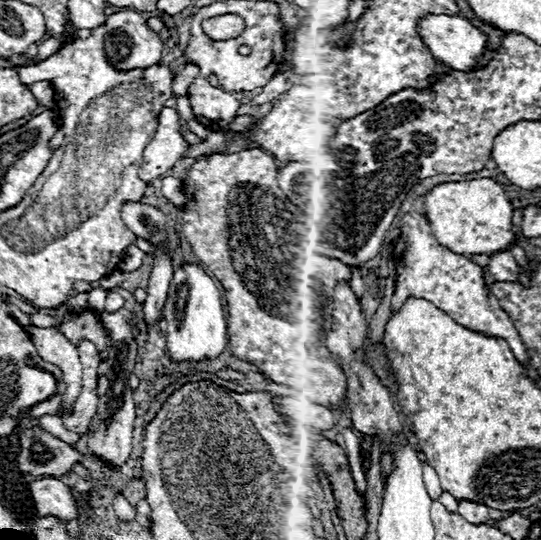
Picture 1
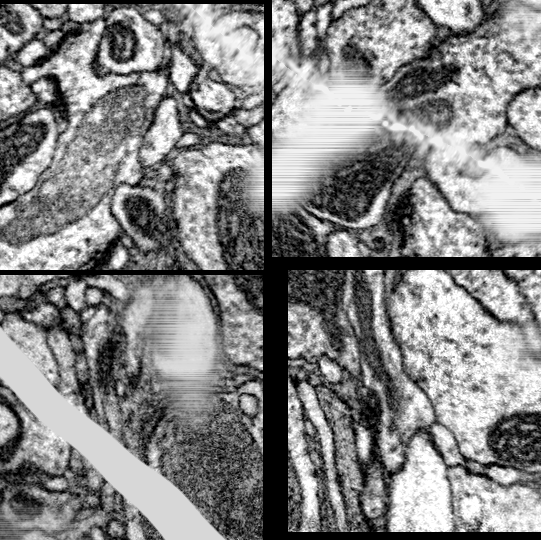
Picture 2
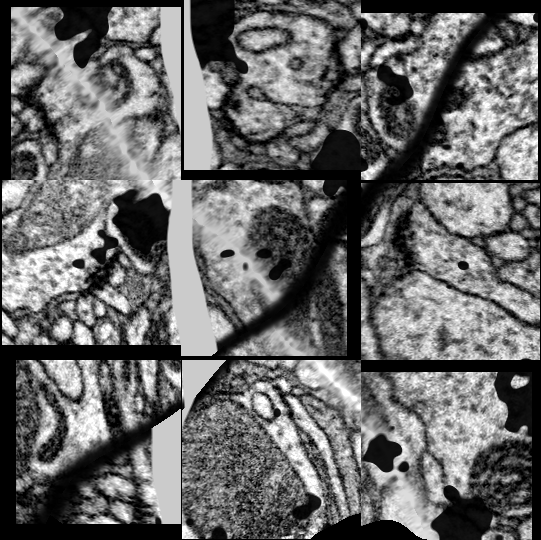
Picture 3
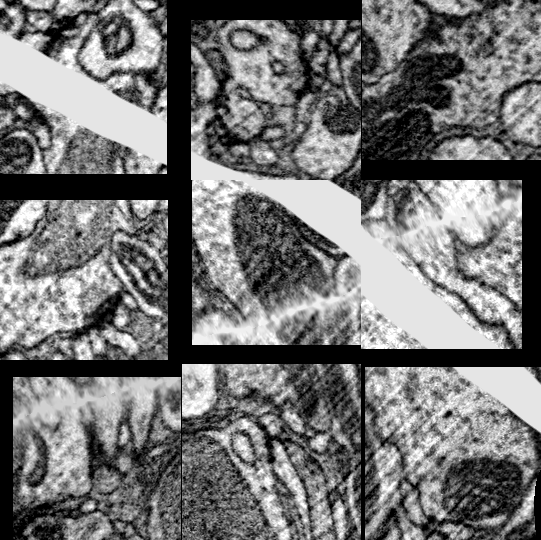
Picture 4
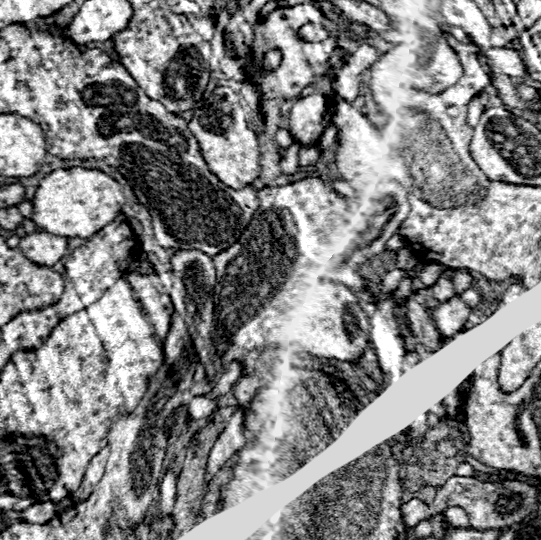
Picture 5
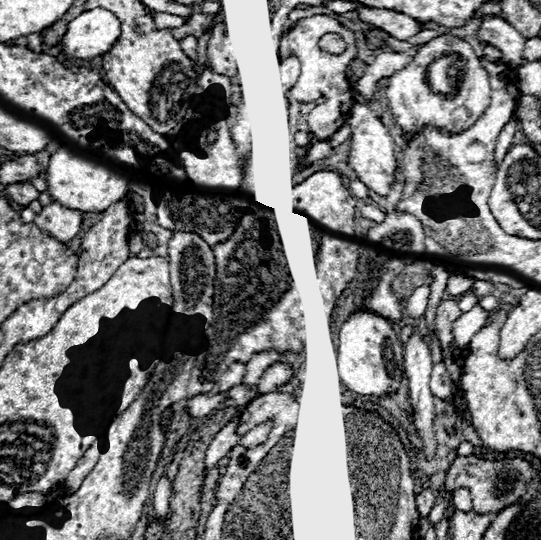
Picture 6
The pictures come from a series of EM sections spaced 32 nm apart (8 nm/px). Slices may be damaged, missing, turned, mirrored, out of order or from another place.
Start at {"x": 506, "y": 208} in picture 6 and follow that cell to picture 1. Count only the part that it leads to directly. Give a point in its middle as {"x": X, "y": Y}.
{"x": 6, "y": 168}

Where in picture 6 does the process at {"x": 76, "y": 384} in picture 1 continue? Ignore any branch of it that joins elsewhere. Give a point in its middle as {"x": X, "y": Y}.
{"x": 536, "y": 308}

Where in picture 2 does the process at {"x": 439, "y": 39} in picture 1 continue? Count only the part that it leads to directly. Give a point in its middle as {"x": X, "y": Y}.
{"x": 448, "y": 4}

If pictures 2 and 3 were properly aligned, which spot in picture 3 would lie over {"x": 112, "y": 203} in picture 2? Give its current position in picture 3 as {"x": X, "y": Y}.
{"x": 107, "y": 221}

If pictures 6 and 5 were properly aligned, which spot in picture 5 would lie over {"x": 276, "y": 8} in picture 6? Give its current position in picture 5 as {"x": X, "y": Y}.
{"x": 254, "y": 0}

